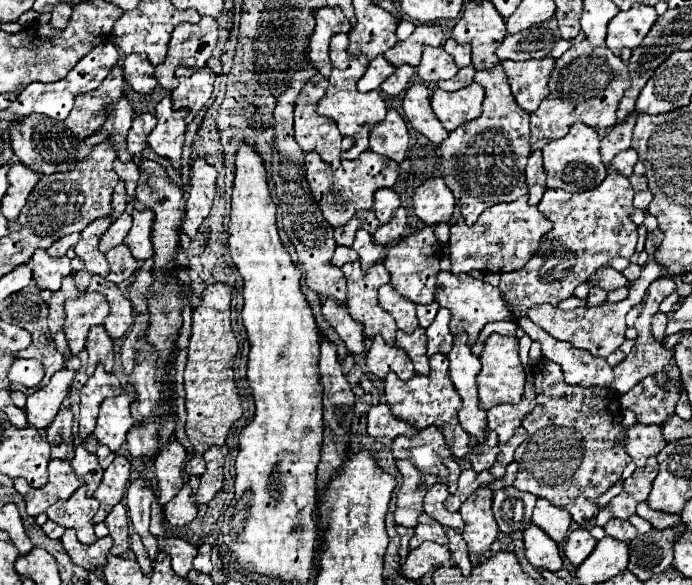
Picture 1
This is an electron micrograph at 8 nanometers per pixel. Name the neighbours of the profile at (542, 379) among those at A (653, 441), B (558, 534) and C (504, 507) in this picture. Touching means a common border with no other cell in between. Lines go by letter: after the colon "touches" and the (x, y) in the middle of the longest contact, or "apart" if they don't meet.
A: touches (623, 446)
B: touches (557, 506)
C: touches (525, 491)

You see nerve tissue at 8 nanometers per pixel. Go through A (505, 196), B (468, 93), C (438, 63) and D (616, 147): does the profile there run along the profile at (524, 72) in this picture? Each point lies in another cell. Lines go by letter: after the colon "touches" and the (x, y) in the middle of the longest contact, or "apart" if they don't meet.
A: touches (511, 90)
B: apart
C: apart
D: apart

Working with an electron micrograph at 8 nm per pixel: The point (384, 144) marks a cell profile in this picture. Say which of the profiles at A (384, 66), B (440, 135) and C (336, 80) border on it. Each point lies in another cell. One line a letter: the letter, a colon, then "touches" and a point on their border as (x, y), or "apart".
A: apart
B: touches (406, 120)
C: touches (380, 121)

